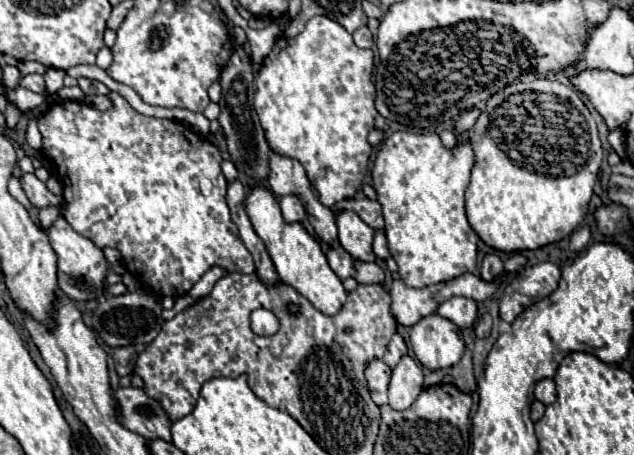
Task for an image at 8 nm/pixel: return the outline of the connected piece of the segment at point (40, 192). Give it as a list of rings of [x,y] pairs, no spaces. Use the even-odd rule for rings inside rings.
[[[22,173],[22,187],[24,187],[30,203],[36,205],[38,209],[44,209],[44,207],[60,207],[62,209],[64,207],[64,197],[48,191],[48,187],[30,173]]]

